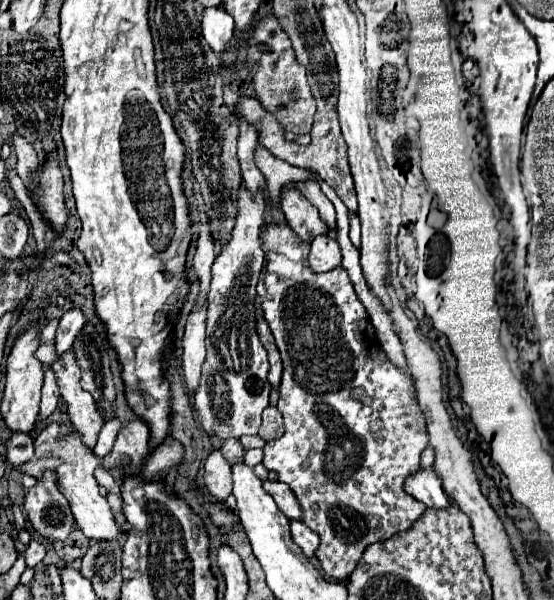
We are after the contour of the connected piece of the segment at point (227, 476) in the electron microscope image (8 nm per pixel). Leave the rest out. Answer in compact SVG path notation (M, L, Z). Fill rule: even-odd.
M214 450L204 464L204 482L214 498L226 502L226 498L232 494L230 464L224 460L224 456L218 450Z

